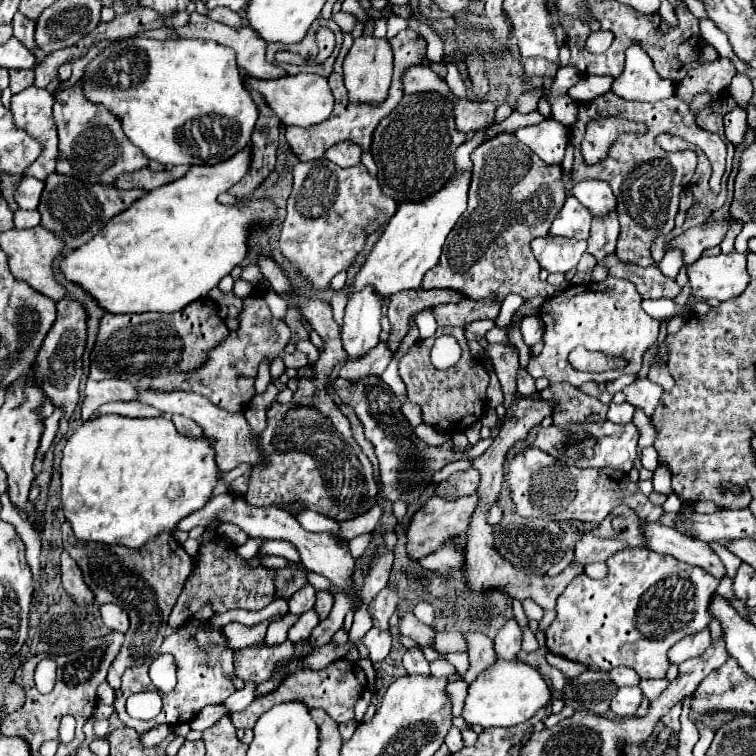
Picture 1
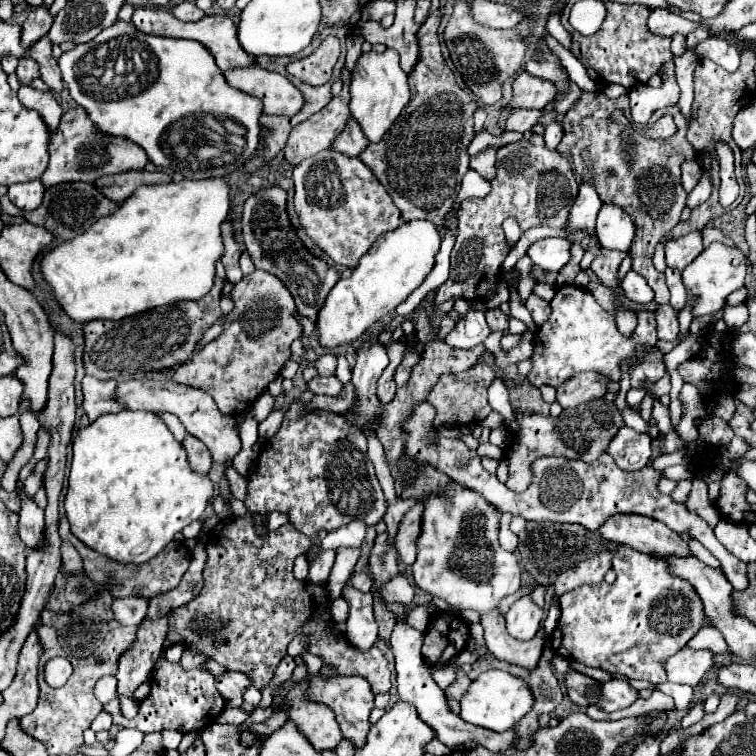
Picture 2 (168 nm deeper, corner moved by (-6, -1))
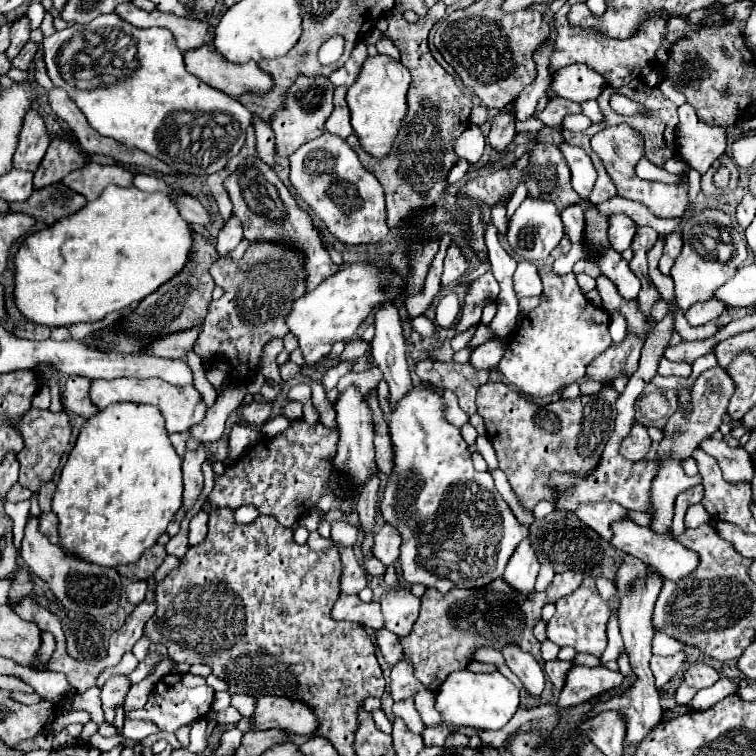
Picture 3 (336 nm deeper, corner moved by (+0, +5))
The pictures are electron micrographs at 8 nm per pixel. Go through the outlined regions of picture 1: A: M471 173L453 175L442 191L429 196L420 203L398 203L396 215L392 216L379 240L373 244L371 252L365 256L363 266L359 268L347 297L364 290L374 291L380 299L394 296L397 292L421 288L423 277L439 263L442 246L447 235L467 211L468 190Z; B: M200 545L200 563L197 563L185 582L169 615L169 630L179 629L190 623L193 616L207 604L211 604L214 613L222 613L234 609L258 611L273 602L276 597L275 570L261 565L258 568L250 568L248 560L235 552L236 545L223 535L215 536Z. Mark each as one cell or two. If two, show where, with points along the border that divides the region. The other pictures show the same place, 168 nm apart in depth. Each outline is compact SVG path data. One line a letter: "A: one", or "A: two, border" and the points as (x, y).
A: one
B: one

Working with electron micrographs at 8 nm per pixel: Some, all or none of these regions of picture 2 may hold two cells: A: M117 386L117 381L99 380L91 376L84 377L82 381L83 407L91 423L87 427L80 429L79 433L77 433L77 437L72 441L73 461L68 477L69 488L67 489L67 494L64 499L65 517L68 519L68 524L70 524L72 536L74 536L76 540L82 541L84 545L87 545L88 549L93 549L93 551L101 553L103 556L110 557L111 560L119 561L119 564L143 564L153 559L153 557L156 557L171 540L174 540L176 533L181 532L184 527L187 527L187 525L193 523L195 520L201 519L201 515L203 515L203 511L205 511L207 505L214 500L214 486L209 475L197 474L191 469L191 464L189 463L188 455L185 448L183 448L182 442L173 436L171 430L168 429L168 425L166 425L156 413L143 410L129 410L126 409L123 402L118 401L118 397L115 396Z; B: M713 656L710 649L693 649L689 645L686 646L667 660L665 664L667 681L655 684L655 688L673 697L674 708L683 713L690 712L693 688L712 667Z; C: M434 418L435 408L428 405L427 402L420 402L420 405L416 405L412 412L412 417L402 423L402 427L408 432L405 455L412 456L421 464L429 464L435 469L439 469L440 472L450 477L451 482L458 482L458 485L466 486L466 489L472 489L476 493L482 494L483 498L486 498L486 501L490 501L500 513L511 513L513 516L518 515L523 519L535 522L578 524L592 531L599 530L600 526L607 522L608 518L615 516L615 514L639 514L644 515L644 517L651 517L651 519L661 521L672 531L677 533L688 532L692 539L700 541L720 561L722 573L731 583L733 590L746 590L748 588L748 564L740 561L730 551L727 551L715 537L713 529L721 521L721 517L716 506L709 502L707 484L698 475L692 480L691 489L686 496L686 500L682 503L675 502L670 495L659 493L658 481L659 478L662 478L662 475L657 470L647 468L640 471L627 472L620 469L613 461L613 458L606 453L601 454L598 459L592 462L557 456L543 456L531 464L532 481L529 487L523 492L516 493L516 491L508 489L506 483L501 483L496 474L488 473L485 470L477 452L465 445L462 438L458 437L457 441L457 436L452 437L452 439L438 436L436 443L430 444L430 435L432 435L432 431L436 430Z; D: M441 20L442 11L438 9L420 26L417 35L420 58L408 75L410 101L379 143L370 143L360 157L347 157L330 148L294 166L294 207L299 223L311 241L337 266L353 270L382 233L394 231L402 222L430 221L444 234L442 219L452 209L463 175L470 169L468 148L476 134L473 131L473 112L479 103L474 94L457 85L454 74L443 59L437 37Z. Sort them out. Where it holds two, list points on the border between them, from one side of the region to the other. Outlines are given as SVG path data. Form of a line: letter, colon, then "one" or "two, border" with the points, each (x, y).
A: two, border (125, 409), (117, 412), (103, 413), (91, 422)
B: two, border (667, 680), (689, 684), (693, 687)
C: two, border (683, 503), (689, 511), (696, 512), (713, 528)
D: two, border (360, 157), (360, 160), (374, 175), (399, 209), (402, 221)

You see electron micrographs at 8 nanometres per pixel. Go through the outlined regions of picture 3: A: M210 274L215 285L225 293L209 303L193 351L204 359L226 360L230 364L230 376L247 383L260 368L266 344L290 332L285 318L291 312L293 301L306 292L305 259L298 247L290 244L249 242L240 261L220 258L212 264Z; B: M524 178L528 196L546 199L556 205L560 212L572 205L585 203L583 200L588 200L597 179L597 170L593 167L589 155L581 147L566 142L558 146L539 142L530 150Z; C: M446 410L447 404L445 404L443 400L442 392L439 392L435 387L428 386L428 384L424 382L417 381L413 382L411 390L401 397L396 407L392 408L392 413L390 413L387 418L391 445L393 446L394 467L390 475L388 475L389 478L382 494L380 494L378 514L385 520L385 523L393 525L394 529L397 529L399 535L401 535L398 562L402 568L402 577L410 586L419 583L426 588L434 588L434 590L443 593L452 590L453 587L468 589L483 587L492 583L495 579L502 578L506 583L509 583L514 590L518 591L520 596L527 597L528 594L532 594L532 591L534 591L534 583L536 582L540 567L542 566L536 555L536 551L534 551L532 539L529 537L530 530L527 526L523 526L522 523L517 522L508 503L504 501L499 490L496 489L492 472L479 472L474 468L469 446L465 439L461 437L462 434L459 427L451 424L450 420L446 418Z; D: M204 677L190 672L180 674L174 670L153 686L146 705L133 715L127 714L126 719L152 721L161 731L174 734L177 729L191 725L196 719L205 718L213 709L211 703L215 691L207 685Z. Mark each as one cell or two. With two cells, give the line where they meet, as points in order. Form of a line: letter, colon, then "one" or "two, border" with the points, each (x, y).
A: one
B: two, border (558, 146), (571, 175), (571, 186), (583, 199)
C: two, border (528, 537), (524, 538), (515, 547), (506, 563), (502, 578)
D: one

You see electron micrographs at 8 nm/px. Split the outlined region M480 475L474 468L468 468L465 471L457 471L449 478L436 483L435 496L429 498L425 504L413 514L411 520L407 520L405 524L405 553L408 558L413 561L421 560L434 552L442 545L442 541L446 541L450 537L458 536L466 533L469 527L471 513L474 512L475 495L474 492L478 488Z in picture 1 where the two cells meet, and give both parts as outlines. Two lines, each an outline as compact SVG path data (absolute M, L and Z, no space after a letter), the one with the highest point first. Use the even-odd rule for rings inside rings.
M474 468L465 471L457 471L449 478L436 483L435 494L444 500L457 500L463 496L474 495L478 488L480 475Z
M475 495L463 496L457 500L444 500L439 496L429 498L425 504L413 514L411 520L407 520L405 524L405 553L408 558L413 561L421 560L434 552L442 545L442 541L446 541L450 537L458 536L466 533L469 527L471 513L474 512Z

